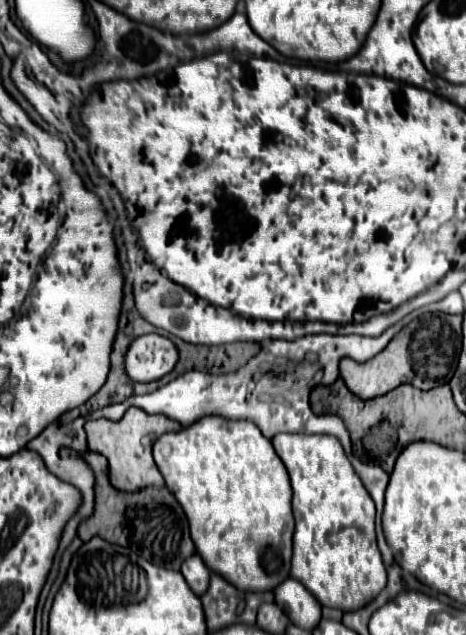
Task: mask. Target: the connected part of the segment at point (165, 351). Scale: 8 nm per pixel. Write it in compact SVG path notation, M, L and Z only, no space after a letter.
M160 334L138 336L124 354L124 370L134 382L152 382L168 374L178 360L176 346Z

